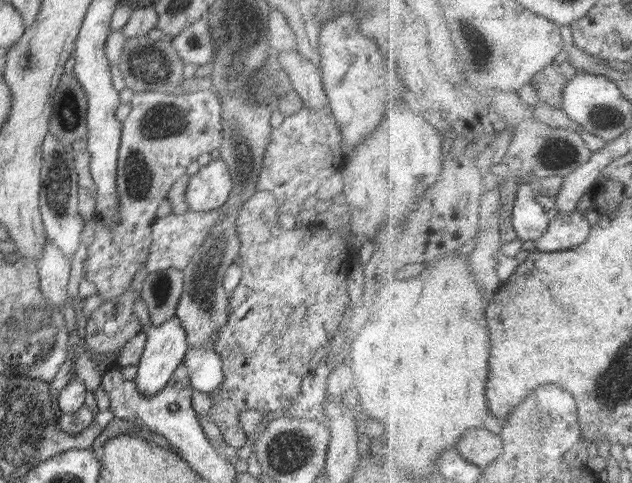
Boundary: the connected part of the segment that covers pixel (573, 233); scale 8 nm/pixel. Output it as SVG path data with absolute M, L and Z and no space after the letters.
M578 211L573 215L560 215L550 225L546 236L537 242L538 251L556 253L577 249L588 241L593 227L588 217Z

